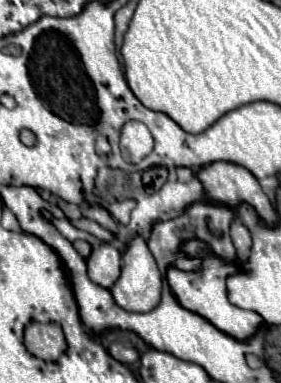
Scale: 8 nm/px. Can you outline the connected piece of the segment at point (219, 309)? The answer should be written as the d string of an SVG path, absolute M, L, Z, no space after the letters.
M192 239L192 241L184 243L182 249L186 253L190 253L192 257L200 257L204 261L204 267L202 267L202 271L192 271L192 273L184 273L184 271L178 271L178 269L168 269L166 277L168 277L170 289L176 295L176 299L180 301L180 305L198 313L198 315L202 315L212 325L216 325L220 331L224 331L224 333L228 333L236 339L248 339L252 333L256 333L256 329L262 325L262 317L258 317L258 313L254 313L254 311L240 309L240 307L232 305L226 297L226 277L236 273L236 267L228 265L226 261L222 261L218 257L214 257L210 253L210 249L198 239Z

